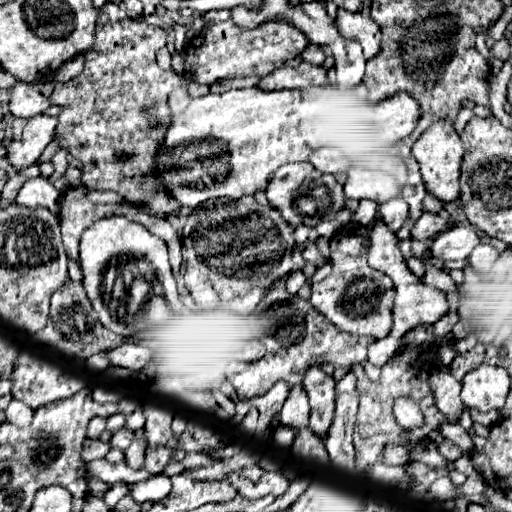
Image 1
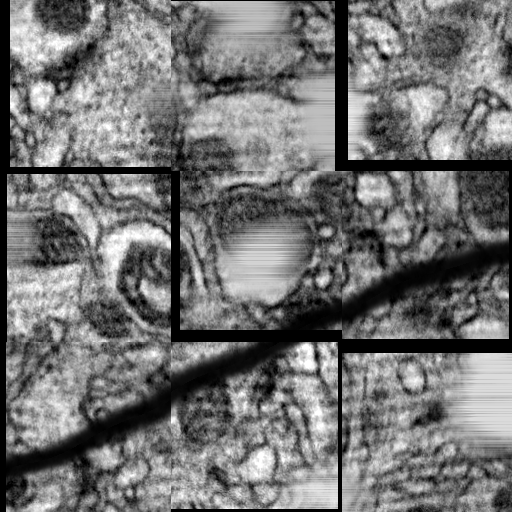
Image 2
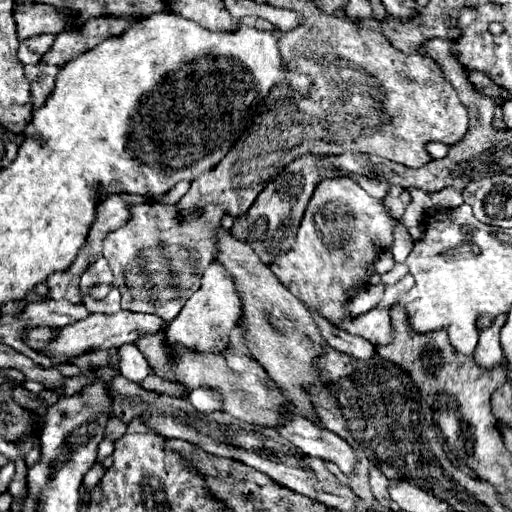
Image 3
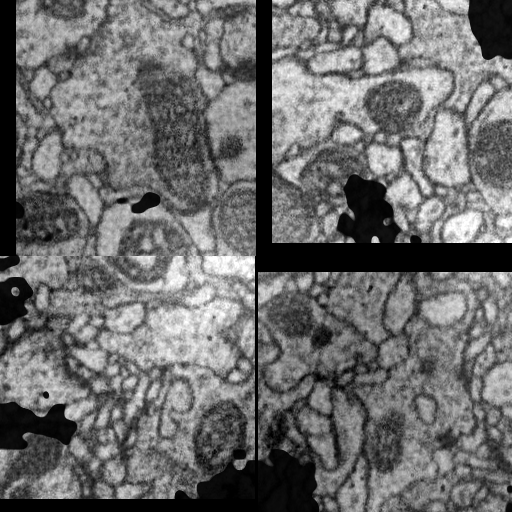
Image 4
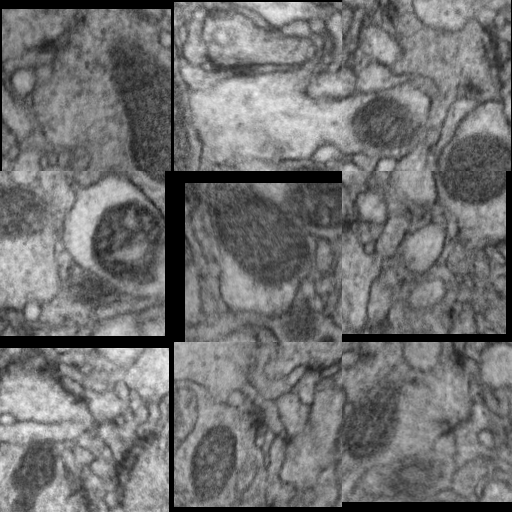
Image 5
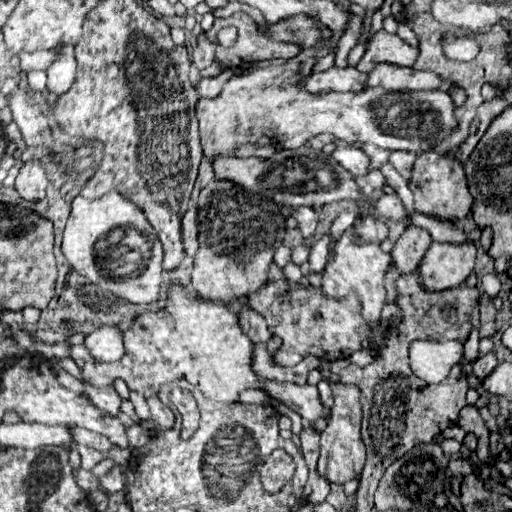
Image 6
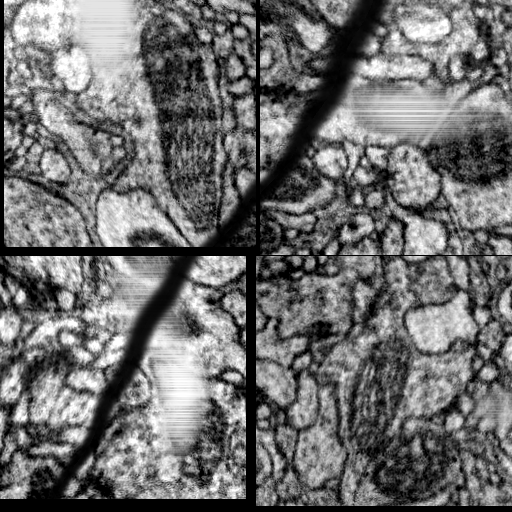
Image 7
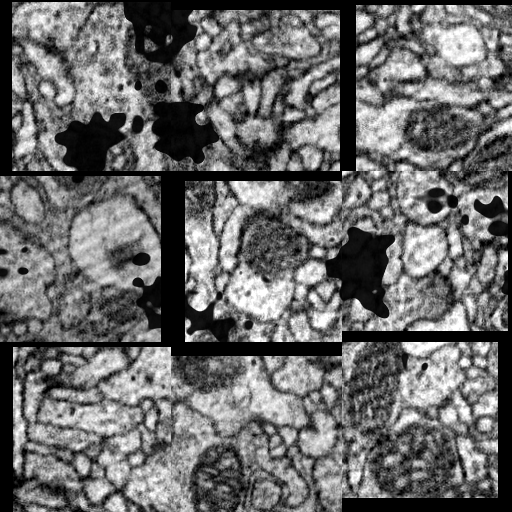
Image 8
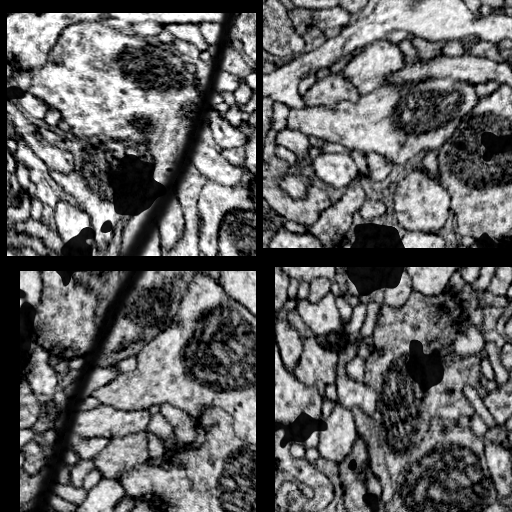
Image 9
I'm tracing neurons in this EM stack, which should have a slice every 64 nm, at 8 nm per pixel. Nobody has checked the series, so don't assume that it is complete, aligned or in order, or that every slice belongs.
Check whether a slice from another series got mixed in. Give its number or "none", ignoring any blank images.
3

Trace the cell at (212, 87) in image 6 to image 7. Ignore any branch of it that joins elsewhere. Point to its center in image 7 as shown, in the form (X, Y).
(244, 109)

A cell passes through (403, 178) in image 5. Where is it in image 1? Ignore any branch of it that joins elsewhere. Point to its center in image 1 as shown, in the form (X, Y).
(439, 153)

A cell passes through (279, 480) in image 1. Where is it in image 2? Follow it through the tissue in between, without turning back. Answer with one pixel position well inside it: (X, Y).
(231, 492)

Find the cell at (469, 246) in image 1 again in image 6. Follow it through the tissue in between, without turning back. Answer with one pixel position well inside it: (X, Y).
(448, 264)

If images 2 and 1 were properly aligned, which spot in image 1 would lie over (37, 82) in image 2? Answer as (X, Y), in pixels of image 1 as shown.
(22, 86)

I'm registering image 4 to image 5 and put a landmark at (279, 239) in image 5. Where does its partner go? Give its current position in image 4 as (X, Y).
(287, 214)

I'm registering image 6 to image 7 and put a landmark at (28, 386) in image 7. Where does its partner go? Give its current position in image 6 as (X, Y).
(10, 390)

